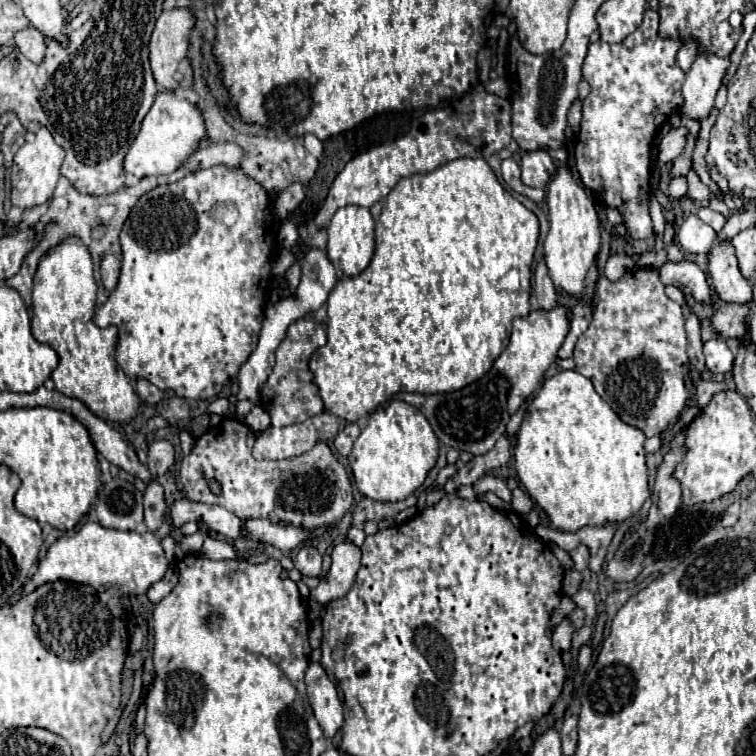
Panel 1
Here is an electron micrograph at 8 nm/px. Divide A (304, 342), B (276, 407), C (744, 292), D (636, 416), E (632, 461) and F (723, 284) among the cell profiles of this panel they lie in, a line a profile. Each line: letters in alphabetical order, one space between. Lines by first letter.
A B
C F
D
E

